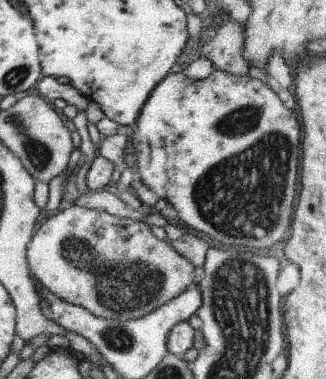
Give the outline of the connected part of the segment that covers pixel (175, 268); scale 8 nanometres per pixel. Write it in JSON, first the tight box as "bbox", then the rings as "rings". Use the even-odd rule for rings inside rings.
{"bbox":[25,203,194,321],"rings":[[[67,203],[66,208],[58,208],[52,213],[48,218],[39,219],[25,256],[37,285],[46,288],[56,298],[80,306],[102,320],[125,321],[152,312],[192,284],[194,266],[170,246],[168,239],[144,221],[86,210],[74,203]]]}

